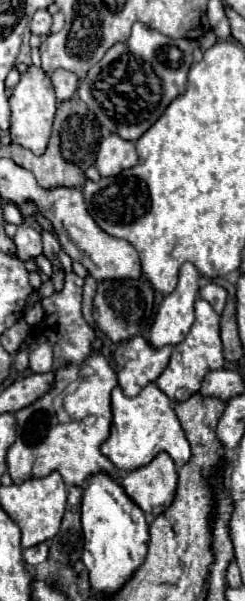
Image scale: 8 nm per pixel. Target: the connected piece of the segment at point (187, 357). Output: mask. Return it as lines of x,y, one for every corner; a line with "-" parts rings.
197,299
195,301
195,323
189,335
179,345
173,347
171,361
155,383
171,401
185,401
193,393
199,391
201,379
205,377
207,371
223,369
223,367
225,367
225,359
223,359
223,347
221,347
221,337
219,337
219,315
213,311
213,307
207,301

